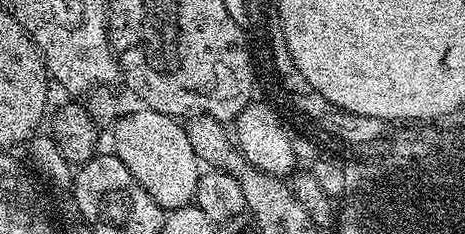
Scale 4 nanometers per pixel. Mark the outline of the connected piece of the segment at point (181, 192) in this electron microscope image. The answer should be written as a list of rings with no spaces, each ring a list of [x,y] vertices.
[[[140,107],[137,113],[125,112],[120,120],[111,126],[110,133],[113,145],[111,148],[116,157],[122,159],[122,163],[126,163],[130,175],[134,175],[134,179],[138,179],[142,187],[146,187],[150,199],[154,199],[154,203],[158,203],[161,209],[171,211],[193,204],[196,187],[200,182],[202,162],[194,155],[194,147],[190,147],[190,139],[186,139],[184,125],[177,118],[167,117],[165,113],[147,107]]]

